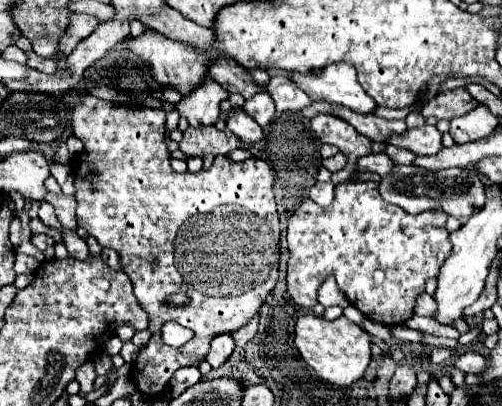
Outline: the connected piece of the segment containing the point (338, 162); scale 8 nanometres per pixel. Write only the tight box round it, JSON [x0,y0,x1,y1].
[323,153,347,173]

